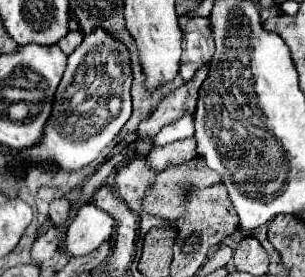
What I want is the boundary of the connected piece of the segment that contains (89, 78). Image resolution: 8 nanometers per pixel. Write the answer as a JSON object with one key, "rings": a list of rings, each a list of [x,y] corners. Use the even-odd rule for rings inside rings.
{"rings":[[[100,27],[94,29],[68,57],[68,65],[56,89],[54,111],[46,123],[42,143],[38,143],[36,149],[30,147],[20,151],[20,155],[24,159],[30,157],[32,161],[52,161],[64,171],[76,171],[90,165],[130,119],[130,85],[132,69],[126,45],[112,39]]]}

